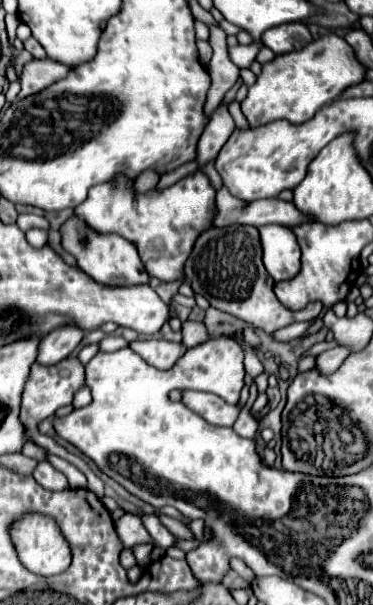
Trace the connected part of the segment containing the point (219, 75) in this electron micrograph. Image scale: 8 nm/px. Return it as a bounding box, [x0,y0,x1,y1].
[205,27,239,117]

